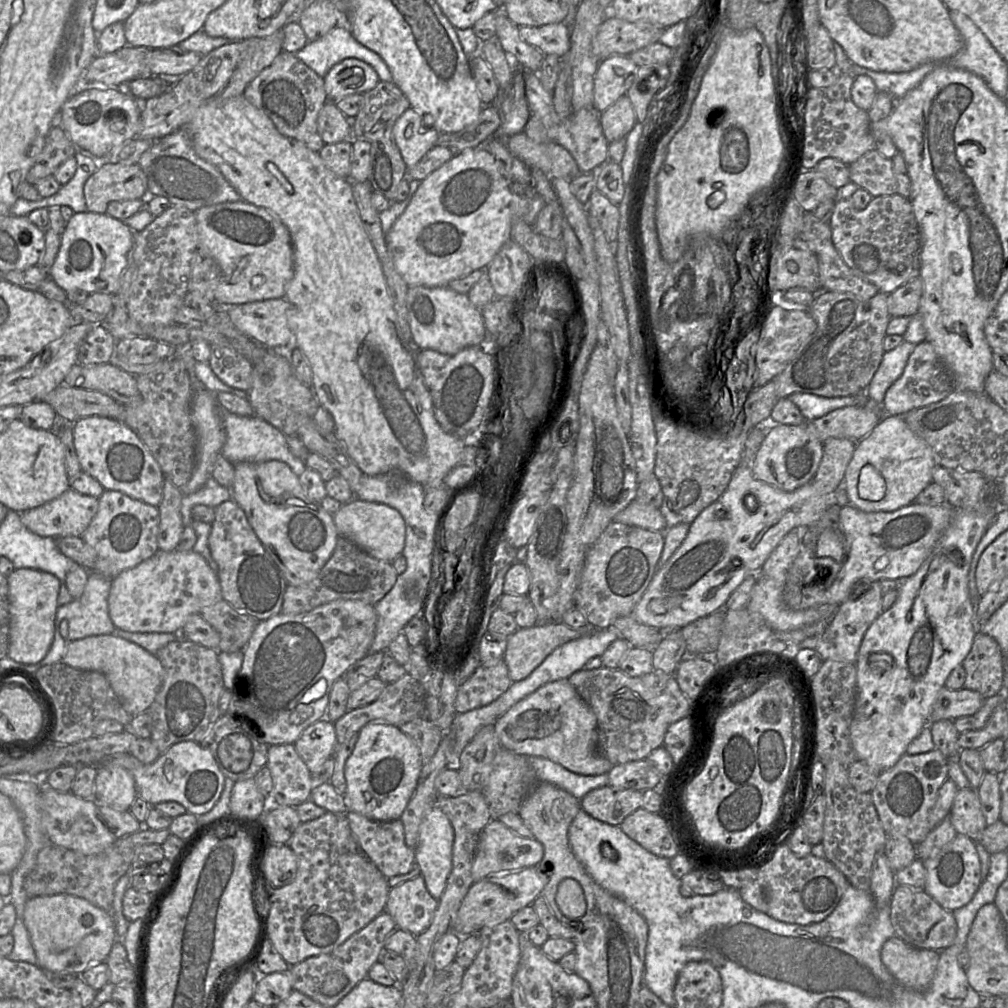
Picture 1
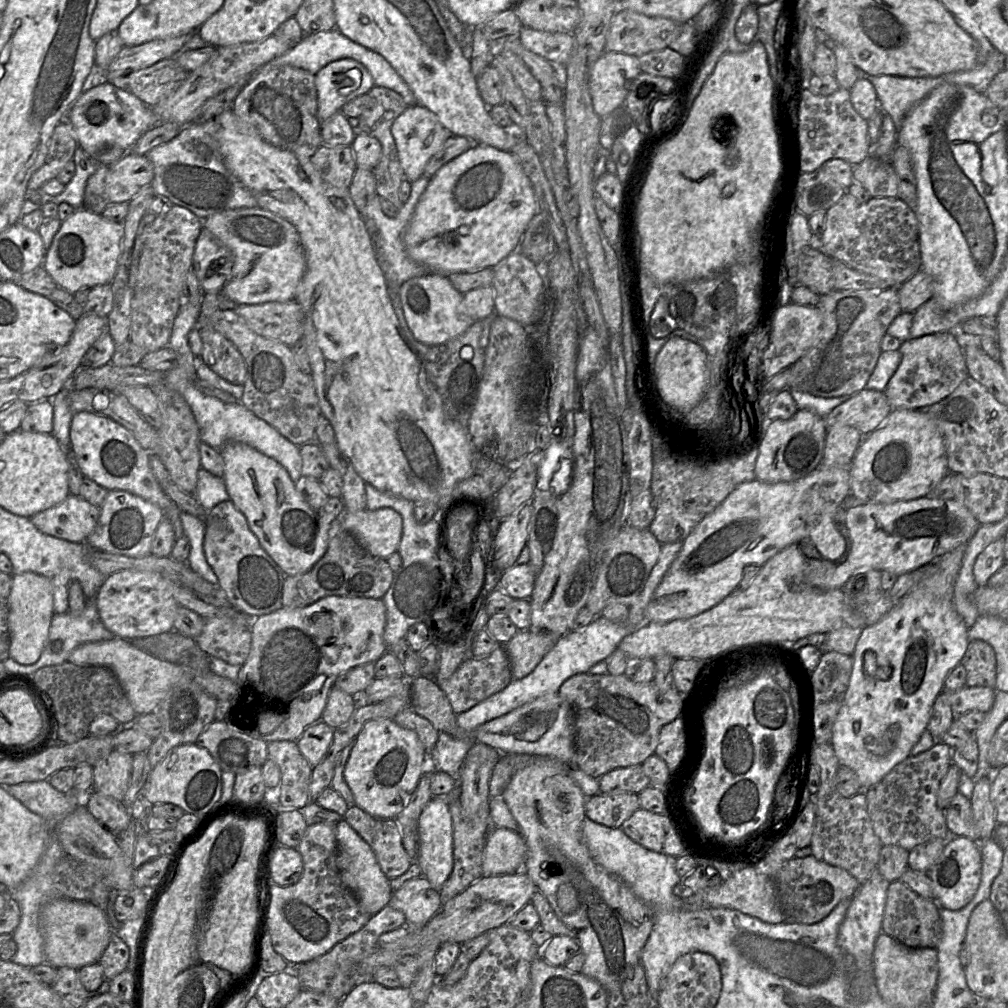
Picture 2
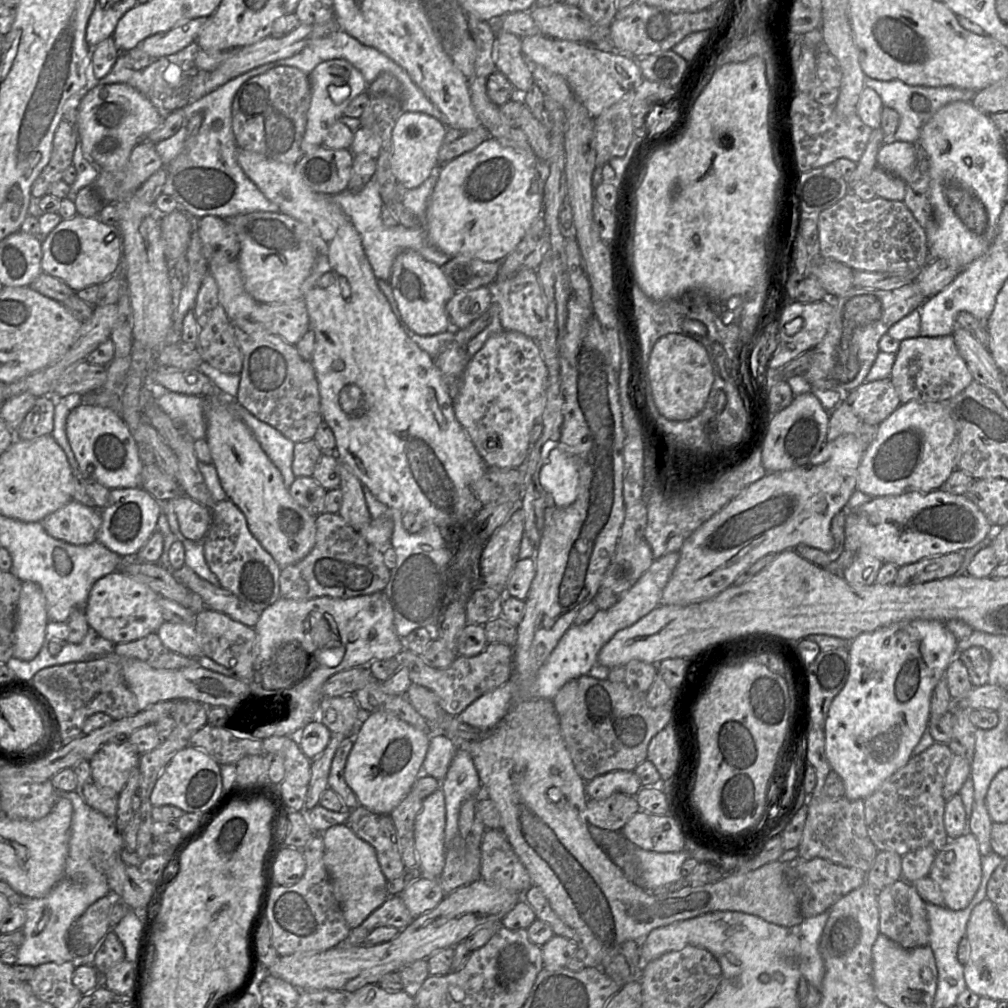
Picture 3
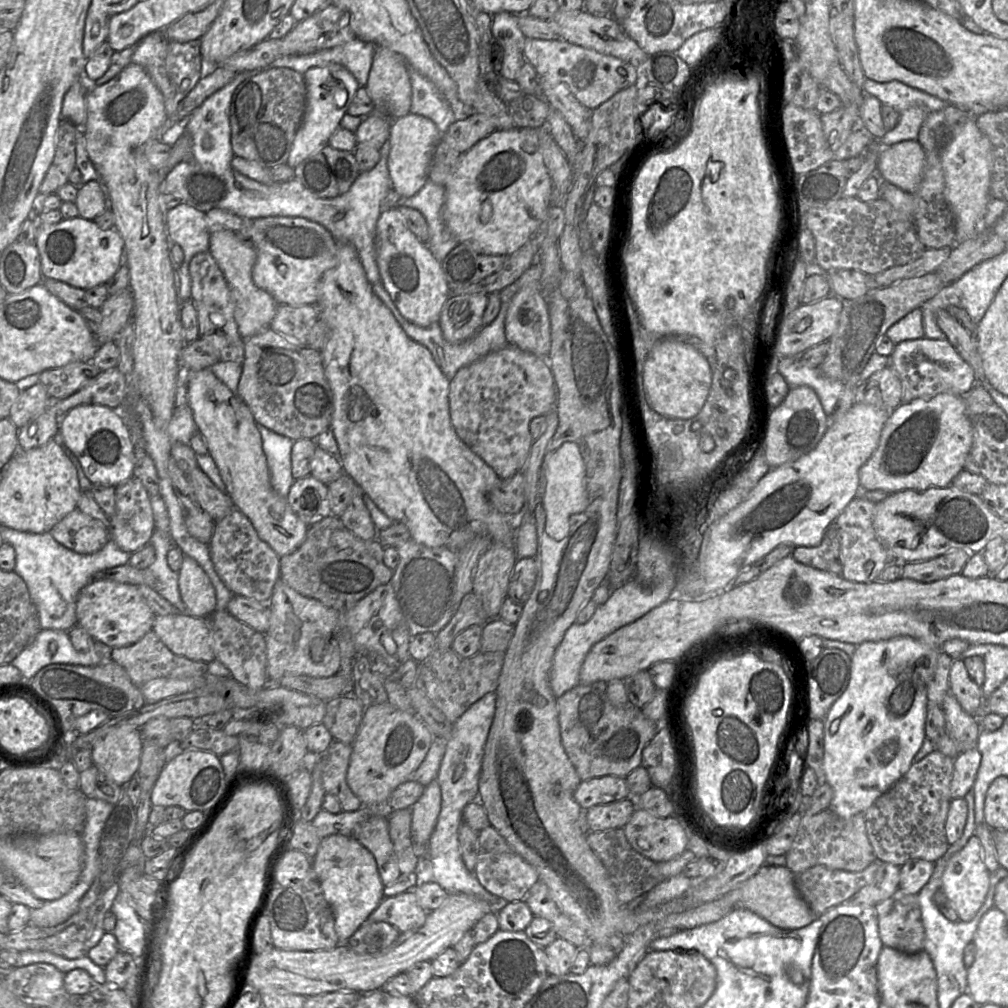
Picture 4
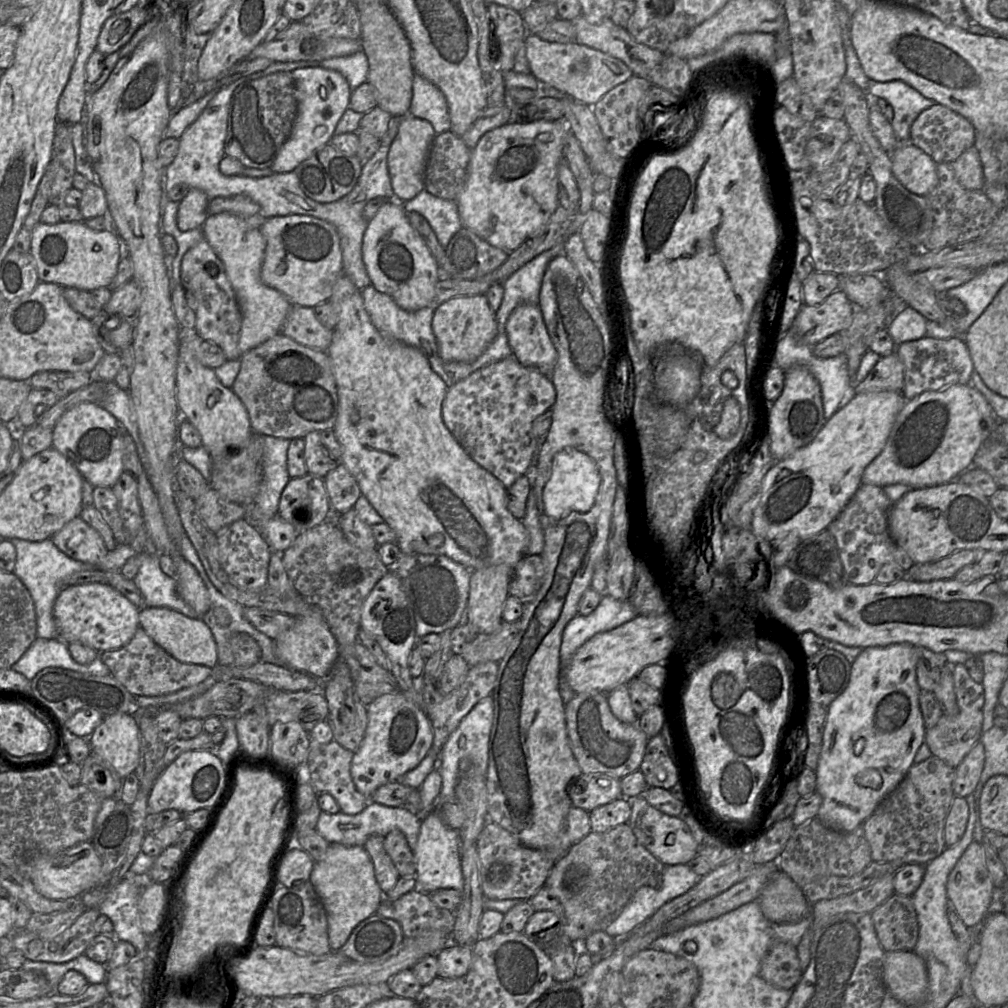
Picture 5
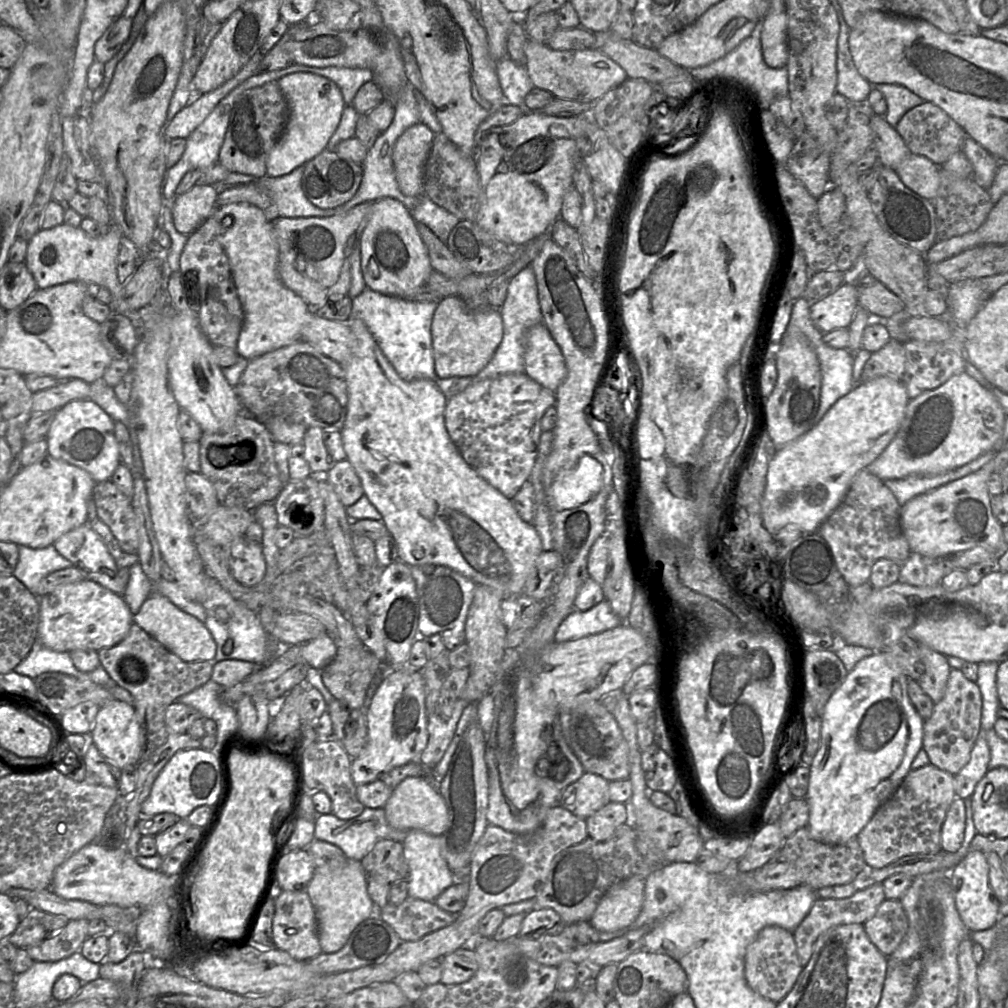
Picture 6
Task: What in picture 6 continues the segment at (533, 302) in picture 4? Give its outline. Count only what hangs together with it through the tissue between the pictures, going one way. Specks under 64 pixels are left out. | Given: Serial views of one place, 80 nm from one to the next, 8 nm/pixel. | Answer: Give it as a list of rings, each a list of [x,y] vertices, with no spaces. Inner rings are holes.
[[[544,323],[536,324],[526,331],[524,372],[554,392],[567,376],[564,356]]]

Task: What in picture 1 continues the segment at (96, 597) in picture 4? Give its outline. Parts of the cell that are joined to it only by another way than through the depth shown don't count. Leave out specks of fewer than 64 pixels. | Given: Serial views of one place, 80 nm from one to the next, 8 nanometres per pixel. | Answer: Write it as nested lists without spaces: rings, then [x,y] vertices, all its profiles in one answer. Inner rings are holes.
[[[157,550],[149,559],[124,570],[111,580],[109,617],[114,626],[127,632],[179,633],[186,619],[223,600],[217,574],[195,551]]]

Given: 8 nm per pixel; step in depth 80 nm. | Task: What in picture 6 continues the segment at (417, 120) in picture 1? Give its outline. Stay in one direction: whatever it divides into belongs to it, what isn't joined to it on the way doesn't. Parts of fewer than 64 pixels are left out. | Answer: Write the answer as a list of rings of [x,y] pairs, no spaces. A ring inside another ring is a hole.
[[[422,122],[407,128],[396,140],[392,160],[396,180],[406,196],[424,194],[425,163],[434,133]]]

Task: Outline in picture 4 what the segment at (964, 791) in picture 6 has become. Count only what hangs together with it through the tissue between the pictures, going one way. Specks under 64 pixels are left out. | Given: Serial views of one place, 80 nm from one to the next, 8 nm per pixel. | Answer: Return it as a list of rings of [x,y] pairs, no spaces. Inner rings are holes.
[[[977,747],[959,754],[954,759],[953,776],[950,783],[952,799],[964,798],[973,788],[981,763],[981,754]]]

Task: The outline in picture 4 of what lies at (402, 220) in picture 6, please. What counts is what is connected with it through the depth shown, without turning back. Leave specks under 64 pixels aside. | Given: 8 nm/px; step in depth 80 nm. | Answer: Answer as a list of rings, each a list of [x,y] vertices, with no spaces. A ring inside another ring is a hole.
[[[396,209],[383,211],[378,219],[376,260],[381,282],[402,316],[420,327],[437,323],[445,302],[451,296],[442,263],[408,229]]]

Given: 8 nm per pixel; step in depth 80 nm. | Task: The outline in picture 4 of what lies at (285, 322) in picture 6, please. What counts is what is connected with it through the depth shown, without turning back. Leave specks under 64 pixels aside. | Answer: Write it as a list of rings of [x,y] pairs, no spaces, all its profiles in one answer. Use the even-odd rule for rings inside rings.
[[[221,230],[210,234],[209,243],[209,251],[228,283],[234,303],[234,318],[241,337],[245,339],[264,329],[270,329],[278,304],[268,292],[258,288],[253,282],[252,270],[257,254],[252,242],[239,238],[231,230]]]

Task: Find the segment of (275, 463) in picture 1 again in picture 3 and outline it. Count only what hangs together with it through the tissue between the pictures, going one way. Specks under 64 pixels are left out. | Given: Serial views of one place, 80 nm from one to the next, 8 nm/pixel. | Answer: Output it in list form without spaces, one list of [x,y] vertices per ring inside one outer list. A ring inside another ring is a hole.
[[[206,400],[204,440],[228,500],[244,514],[251,534],[281,569],[299,562],[315,544],[316,517],[291,497],[280,471],[262,450],[251,430],[230,412],[226,404]]]

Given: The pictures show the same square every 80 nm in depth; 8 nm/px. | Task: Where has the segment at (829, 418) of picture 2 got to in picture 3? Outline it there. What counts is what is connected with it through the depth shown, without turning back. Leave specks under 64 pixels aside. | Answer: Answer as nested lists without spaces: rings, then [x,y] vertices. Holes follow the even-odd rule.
[[[890,377],[864,382],[848,393],[845,403],[864,424],[874,427],[877,427],[901,405]]]

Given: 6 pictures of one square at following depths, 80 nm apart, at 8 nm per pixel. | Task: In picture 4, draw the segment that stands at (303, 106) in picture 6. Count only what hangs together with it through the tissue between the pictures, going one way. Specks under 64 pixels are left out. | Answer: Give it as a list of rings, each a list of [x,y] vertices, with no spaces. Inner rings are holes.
[[[328,64],[308,69],[303,74],[306,85],[306,104],[286,165],[297,167],[303,160],[328,145],[329,138],[340,126],[353,98],[360,87],[352,73],[340,64]]]

